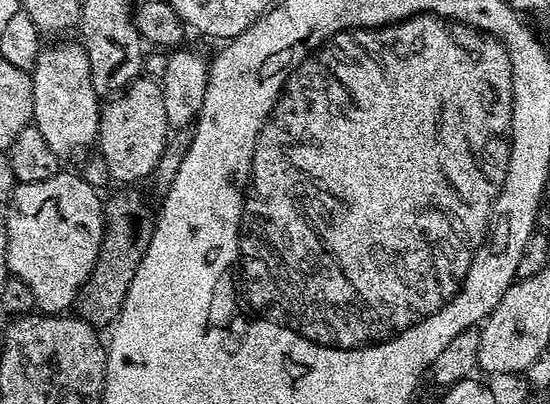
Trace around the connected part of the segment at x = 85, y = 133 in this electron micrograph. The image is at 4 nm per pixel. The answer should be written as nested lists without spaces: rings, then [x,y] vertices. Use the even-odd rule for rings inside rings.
[[[56,42],[53,48],[48,46],[41,47],[36,64],[33,66],[30,73],[32,77],[32,93],[34,94],[34,106],[32,107],[32,124],[40,131],[42,138],[46,138],[46,143],[49,144],[50,150],[54,150],[54,154],[61,158],[67,158],[72,156],[75,152],[80,152],[83,148],[88,148],[97,143],[100,135],[100,109],[102,107],[101,97],[97,96],[94,90],[94,82],[92,81],[92,75],[90,74],[90,58],[86,58],[86,50],[84,49],[83,43],[75,42],[76,44],[60,44],[64,42]]]

